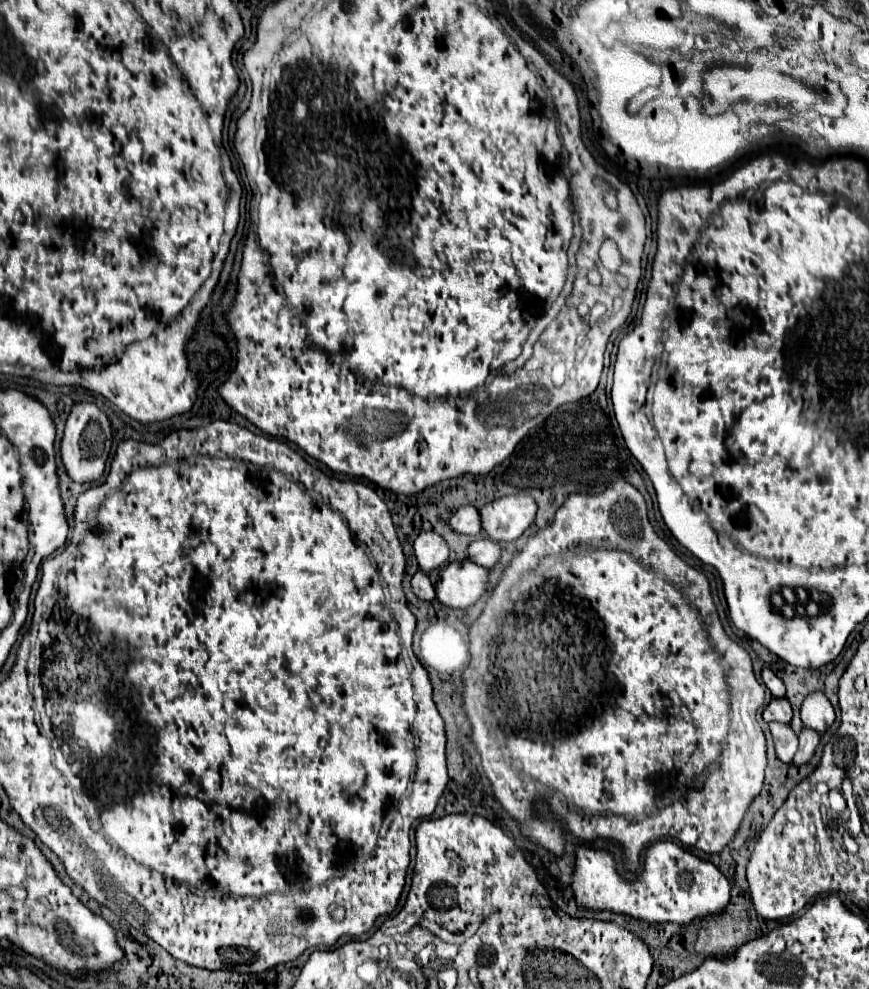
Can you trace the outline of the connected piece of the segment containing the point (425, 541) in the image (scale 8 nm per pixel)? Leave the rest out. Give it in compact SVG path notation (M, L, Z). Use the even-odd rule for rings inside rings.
M422 532L414 540L414 556L422 572L432 572L446 564L448 560L448 546L436 532Z

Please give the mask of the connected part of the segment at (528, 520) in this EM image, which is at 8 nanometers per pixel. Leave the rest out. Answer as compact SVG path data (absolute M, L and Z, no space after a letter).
M526 494L502 496L478 510L482 530L488 534L490 540L512 542L520 538L522 532L532 524L536 508L536 500Z

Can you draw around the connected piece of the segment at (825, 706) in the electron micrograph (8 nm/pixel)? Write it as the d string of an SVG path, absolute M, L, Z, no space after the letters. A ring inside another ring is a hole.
M820 692L820 694L810 694L804 700L804 706L800 710L802 714L802 724L804 728L816 730L820 736L834 724L834 708L830 700Z

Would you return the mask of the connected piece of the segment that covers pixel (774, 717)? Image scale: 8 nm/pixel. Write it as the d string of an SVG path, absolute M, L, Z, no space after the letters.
M774 698L766 708L764 708L764 720L766 722L780 722L780 724L790 724L792 720L792 708L786 698Z

